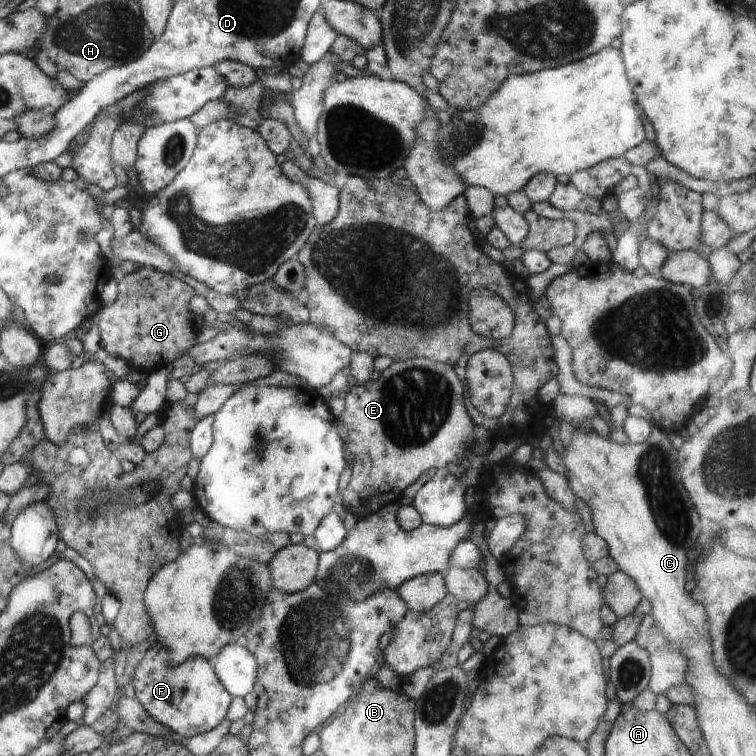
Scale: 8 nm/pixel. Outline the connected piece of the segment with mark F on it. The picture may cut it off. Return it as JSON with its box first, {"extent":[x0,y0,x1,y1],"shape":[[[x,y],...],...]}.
{"extent":[130,640,233,738],"shape":[[[158,640],[146,650],[130,682],[136,691],[135,698],[146,713],[174,734],[185,738],[216,728],[227,717],[233,698],[216,677],[209,660],[188,658],[186,662],[173,666],[170,653]]]}

